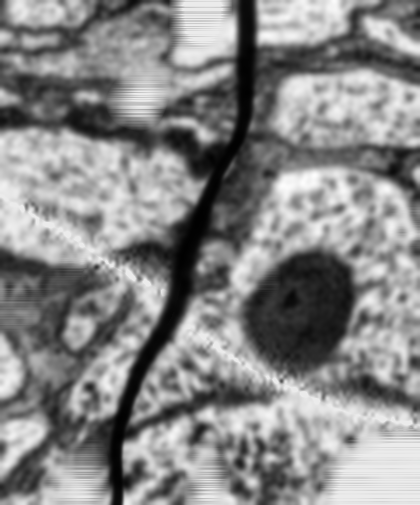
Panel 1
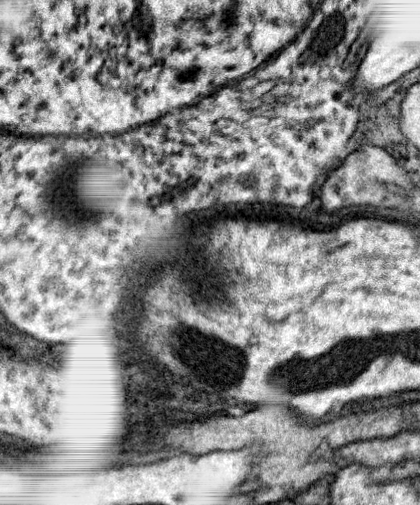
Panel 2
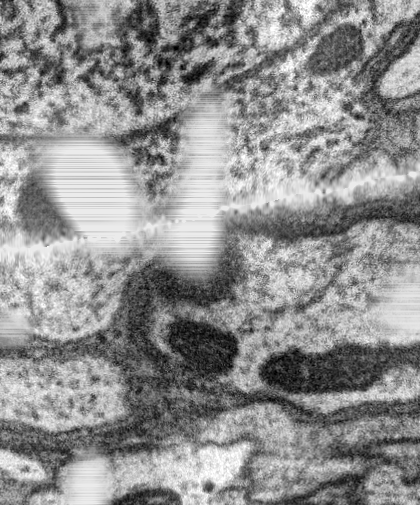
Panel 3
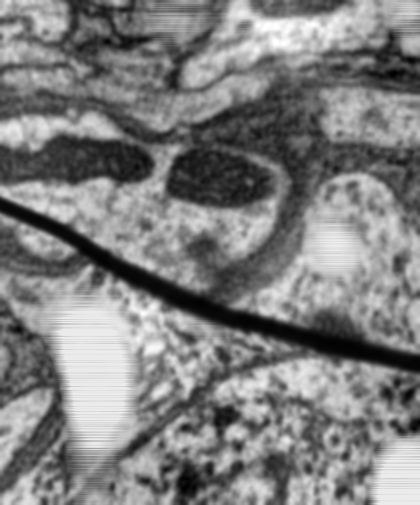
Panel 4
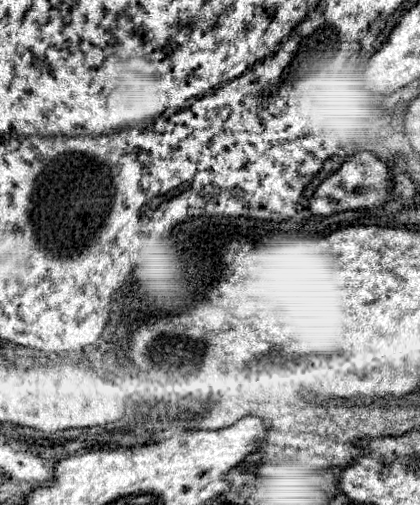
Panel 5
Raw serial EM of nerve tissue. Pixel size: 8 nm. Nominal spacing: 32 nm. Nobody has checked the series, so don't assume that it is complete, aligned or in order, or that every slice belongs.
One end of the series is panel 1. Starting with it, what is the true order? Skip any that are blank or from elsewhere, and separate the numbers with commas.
1, 5, 3, 2, 4

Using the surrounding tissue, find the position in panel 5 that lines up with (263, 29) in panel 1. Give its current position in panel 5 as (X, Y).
(149, 460)

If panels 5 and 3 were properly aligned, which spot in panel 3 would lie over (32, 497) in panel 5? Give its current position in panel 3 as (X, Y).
(35, 499)

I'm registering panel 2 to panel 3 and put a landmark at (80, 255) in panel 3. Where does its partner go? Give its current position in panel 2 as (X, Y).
(76, 251)

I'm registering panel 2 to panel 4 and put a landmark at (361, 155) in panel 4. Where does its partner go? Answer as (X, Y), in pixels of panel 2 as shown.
(46, 358)

